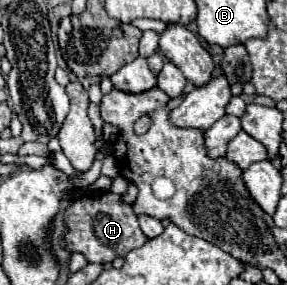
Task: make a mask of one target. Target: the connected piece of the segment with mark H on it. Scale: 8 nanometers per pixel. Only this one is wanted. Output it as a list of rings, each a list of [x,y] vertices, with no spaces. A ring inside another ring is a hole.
[[[87,193],[77,197],[65,211],[65,225],[67,249],[83,253],[89,263],[111,263],[147,241],[131,205],[121,203],[121,197],[115,193]]]

